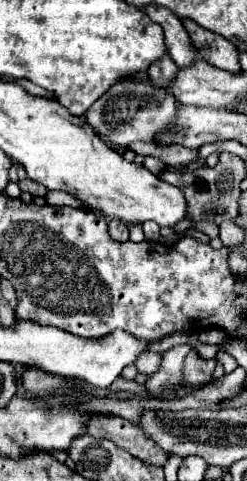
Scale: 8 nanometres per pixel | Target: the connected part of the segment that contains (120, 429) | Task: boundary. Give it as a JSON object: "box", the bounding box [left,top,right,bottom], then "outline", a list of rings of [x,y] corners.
{"box":[86,413,170,465],"outline":[[[112,413],[90,415],[90,419],[86,421],[86,433],[92,437],[110,439],[134,457],[152,465],[164,465],[170,457],[166,451],[158,449],[158,445],[152,443],[152,439],[146,439],[146,435],[142,435],[142,431],[138,431],[136,425]]]}

